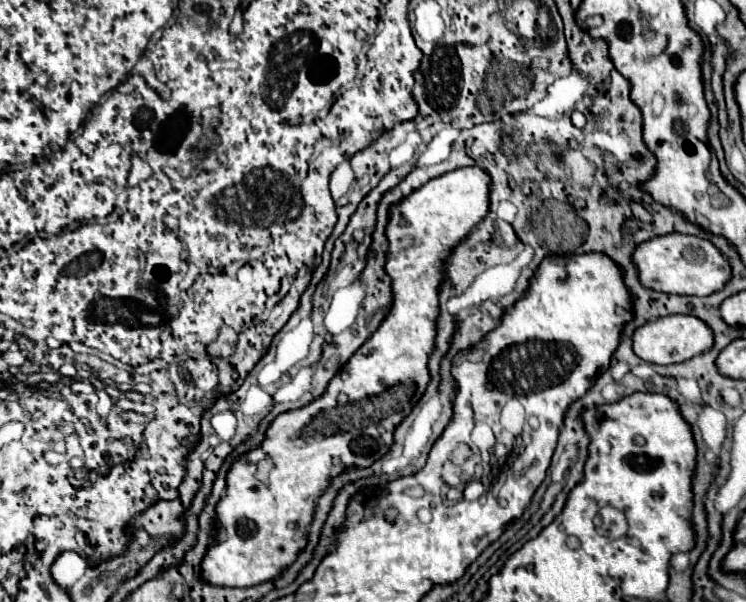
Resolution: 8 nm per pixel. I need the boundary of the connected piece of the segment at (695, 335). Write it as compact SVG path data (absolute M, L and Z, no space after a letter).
M669 315L669 317L659 317L655 321L645 323L633 333L633 349L635 353L657 365L669 365L669 363L681 363L687 361L695 355L701 355L713 347L713 331L703 323L699 317L693 315Z

